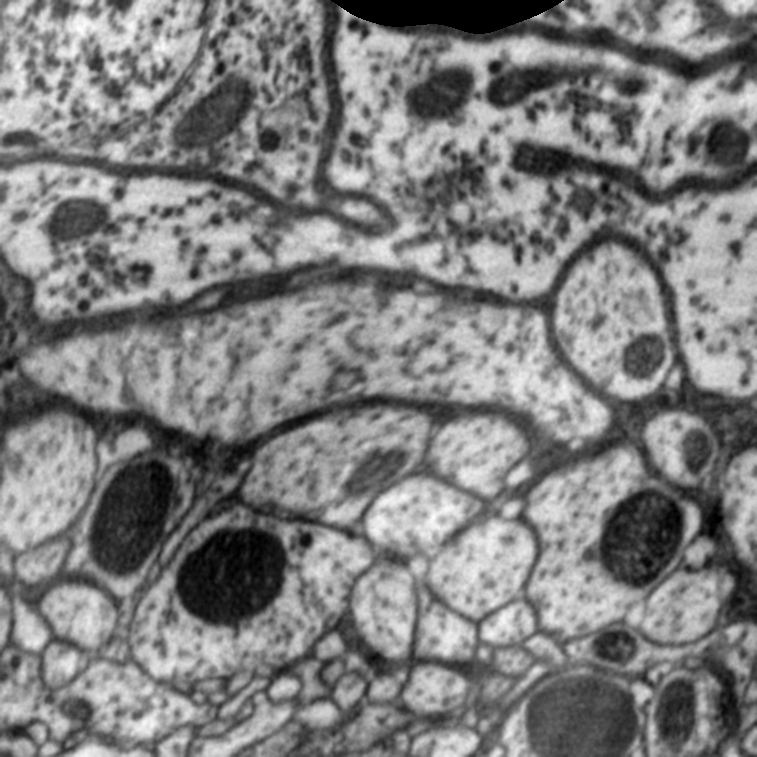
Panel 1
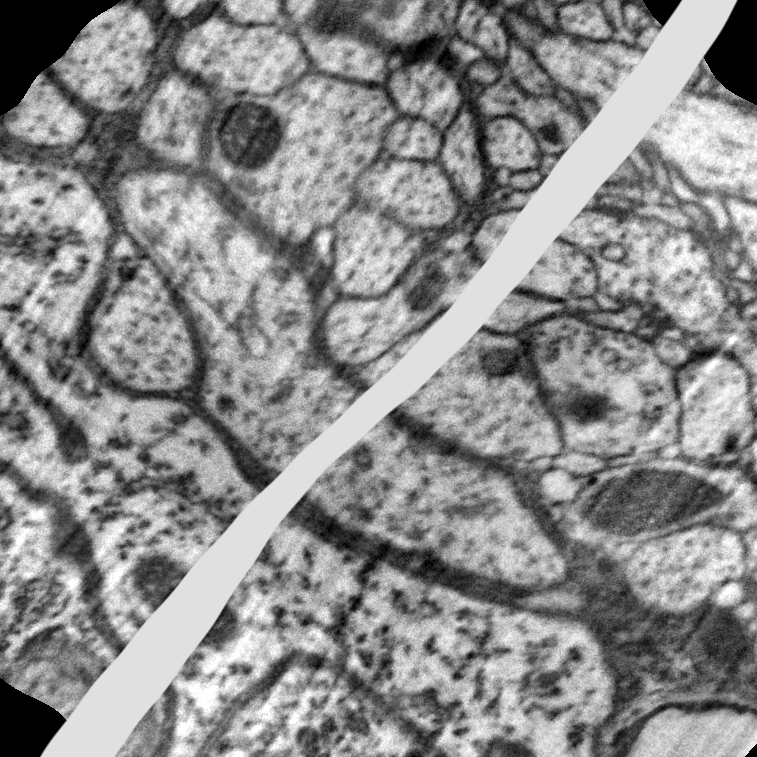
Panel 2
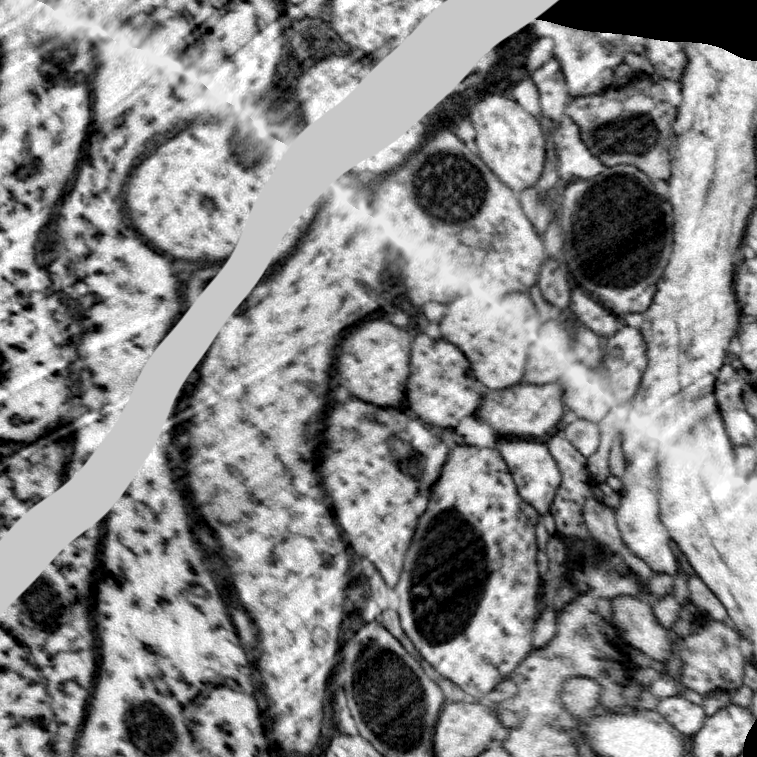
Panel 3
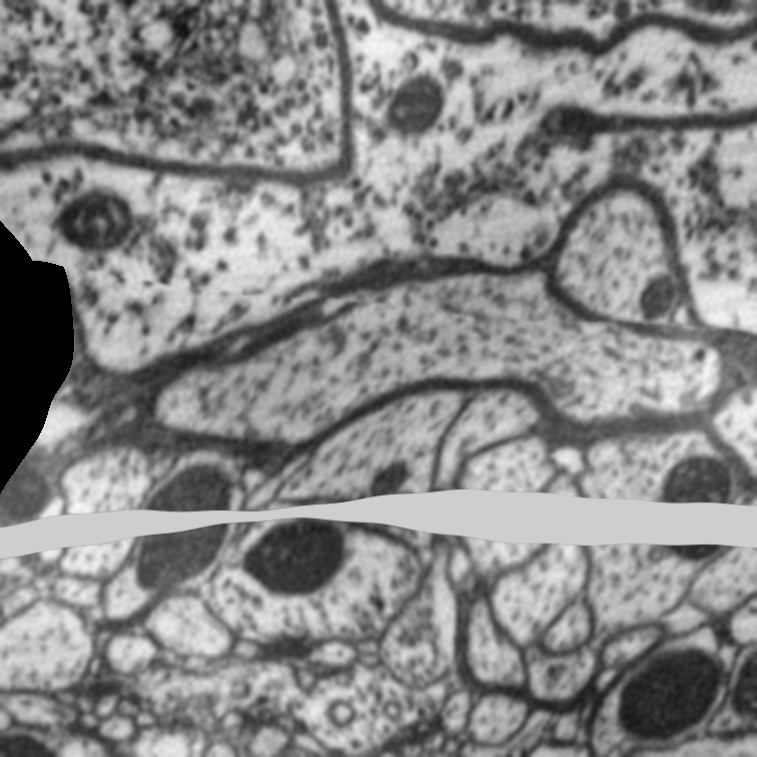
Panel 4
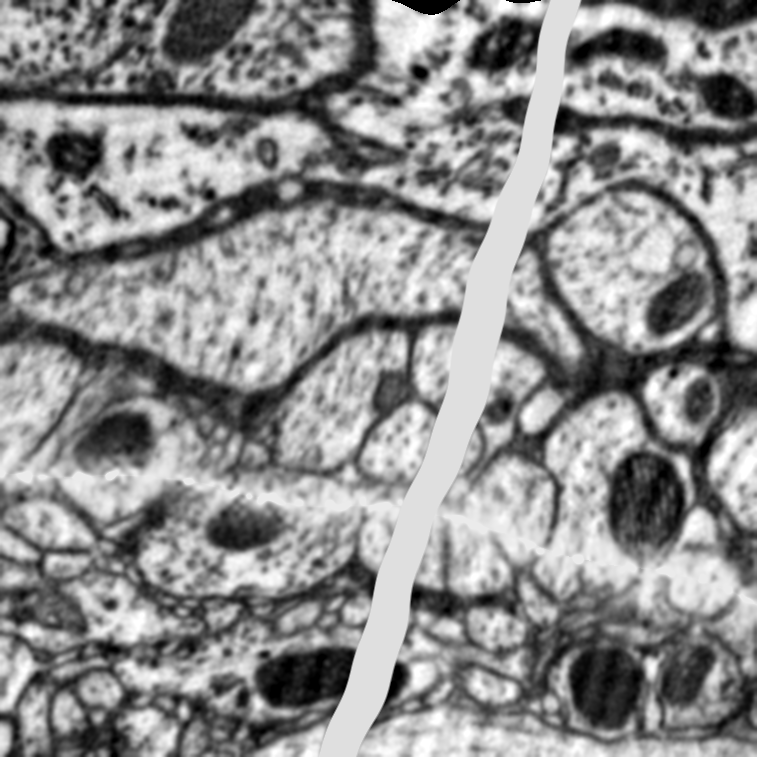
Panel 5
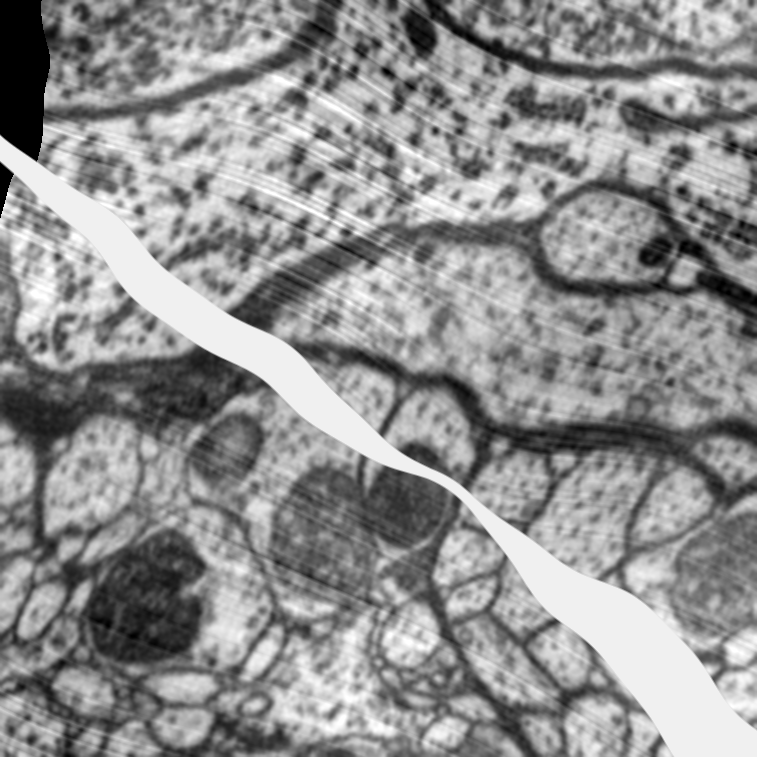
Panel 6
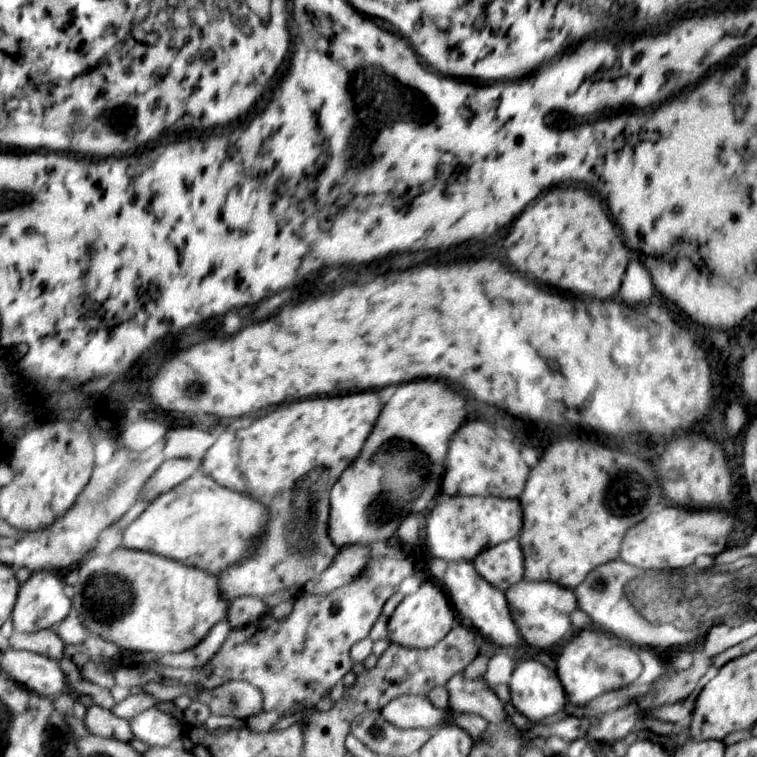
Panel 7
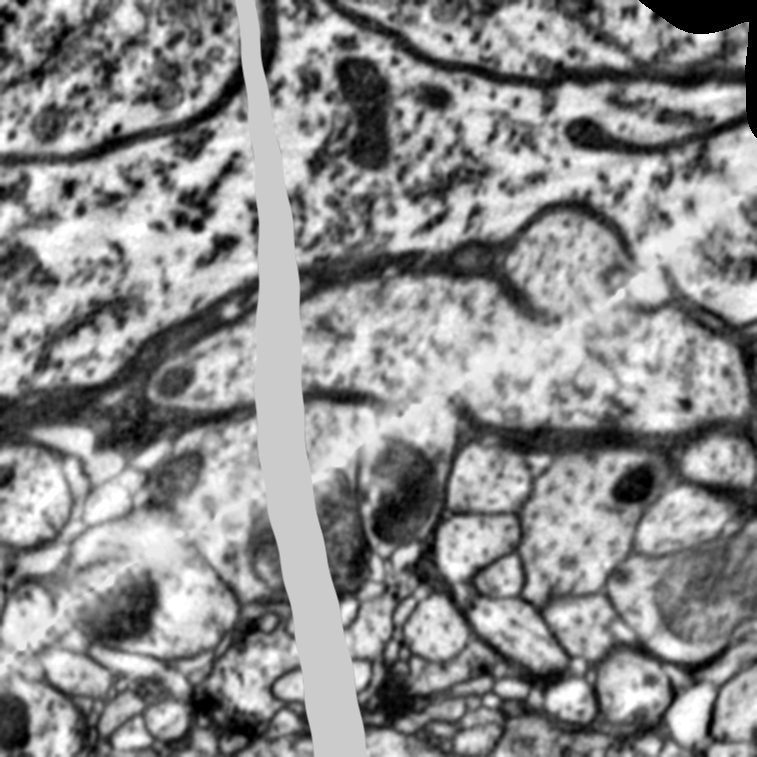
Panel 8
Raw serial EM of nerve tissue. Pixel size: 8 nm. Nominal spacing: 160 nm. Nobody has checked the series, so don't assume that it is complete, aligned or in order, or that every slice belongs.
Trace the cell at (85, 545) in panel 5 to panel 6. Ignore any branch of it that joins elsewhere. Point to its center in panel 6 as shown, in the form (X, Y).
(189, 592)

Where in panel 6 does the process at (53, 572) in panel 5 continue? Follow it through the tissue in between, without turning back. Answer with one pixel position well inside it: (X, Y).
(46, 603)

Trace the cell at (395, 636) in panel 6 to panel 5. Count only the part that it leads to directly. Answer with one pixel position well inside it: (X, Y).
(490, 626)

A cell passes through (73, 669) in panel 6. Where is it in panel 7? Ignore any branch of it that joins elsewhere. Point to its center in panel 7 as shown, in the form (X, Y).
(42, 675)

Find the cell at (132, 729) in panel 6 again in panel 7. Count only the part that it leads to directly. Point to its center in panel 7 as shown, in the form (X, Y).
(99, 721)

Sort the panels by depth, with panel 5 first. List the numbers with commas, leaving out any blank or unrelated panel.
5, 1, 3, 4, 2, 7, 8, 6

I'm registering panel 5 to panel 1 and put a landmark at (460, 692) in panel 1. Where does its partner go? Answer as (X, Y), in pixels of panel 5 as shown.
(510, 642)

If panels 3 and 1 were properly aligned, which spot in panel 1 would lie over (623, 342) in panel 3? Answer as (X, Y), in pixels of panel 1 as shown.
(468, 747)

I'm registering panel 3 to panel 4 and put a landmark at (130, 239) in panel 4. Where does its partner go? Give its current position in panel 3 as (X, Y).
(171, 710)

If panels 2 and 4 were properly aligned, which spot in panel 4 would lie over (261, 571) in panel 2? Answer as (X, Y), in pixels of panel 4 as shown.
(406, 198)

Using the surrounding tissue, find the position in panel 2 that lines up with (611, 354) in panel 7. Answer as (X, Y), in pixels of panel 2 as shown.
(190, 239)

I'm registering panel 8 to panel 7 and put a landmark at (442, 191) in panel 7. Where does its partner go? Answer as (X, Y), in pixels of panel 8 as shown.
(451, 181)

